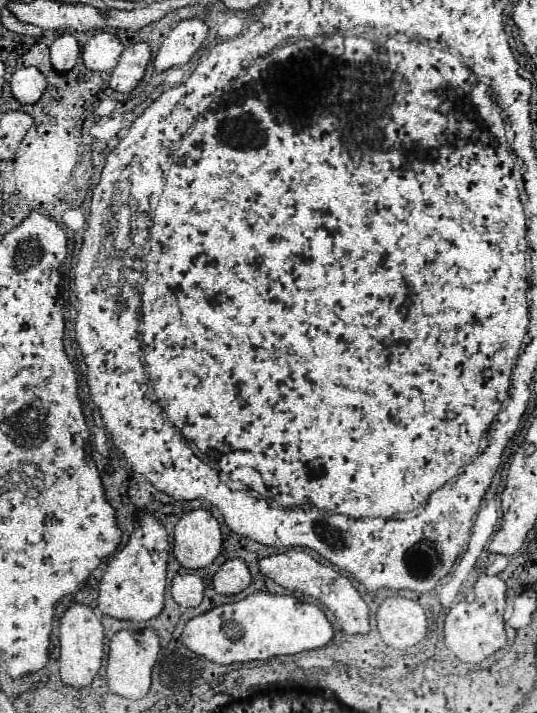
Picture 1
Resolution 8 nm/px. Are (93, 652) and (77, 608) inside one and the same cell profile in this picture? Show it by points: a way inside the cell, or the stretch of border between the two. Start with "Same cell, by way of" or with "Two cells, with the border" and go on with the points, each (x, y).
Same cell, by way of (87, 647)

